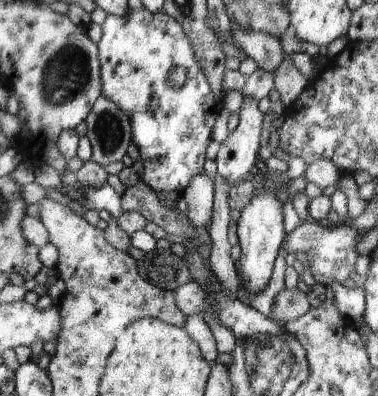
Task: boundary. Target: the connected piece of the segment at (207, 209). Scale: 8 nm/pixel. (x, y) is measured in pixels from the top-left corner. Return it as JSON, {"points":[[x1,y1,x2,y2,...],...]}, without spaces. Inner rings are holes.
{"points":[[207,173,195,174,184,188,181,196,187,202,188,220,195,228,209,228,213,216,213,181]]}

